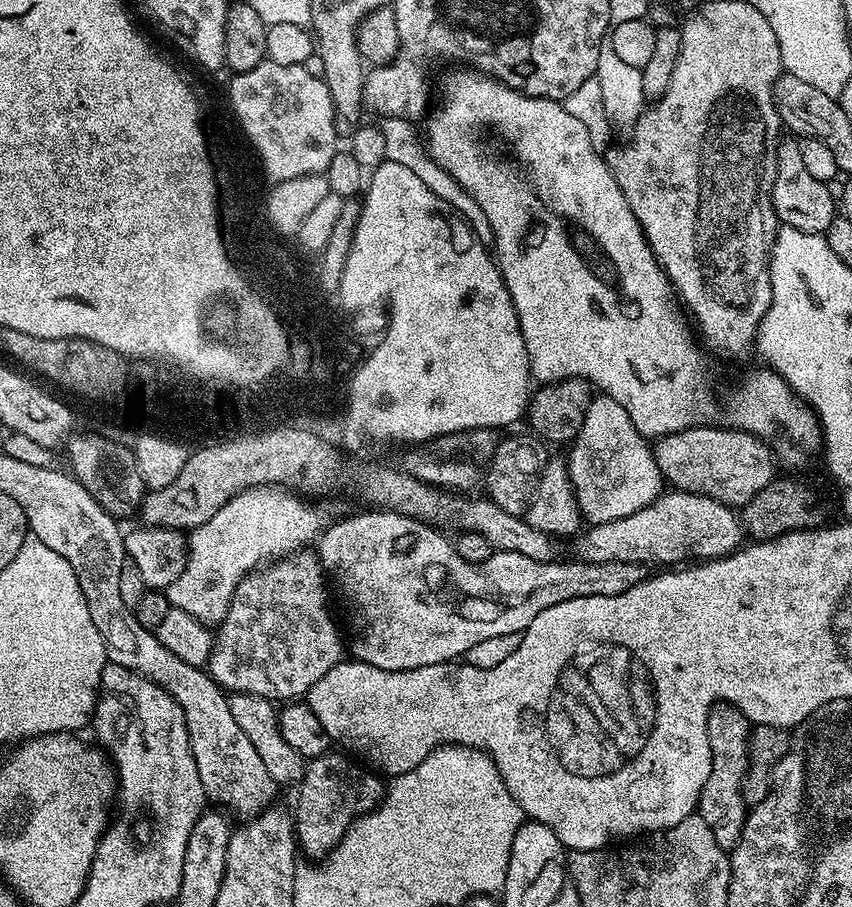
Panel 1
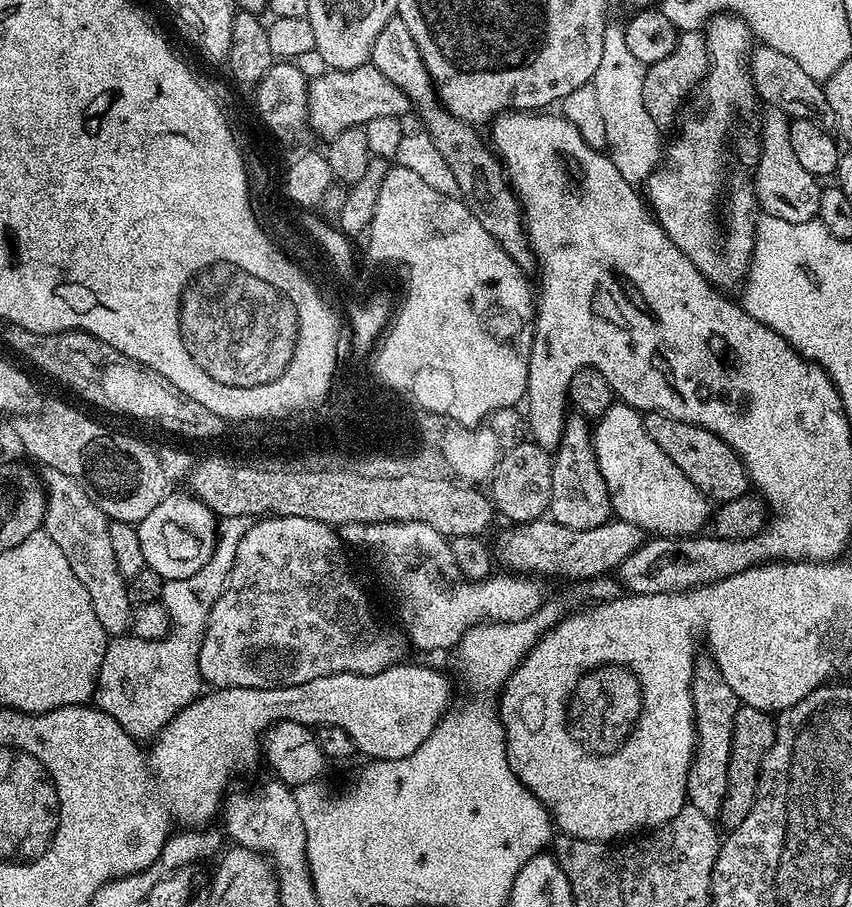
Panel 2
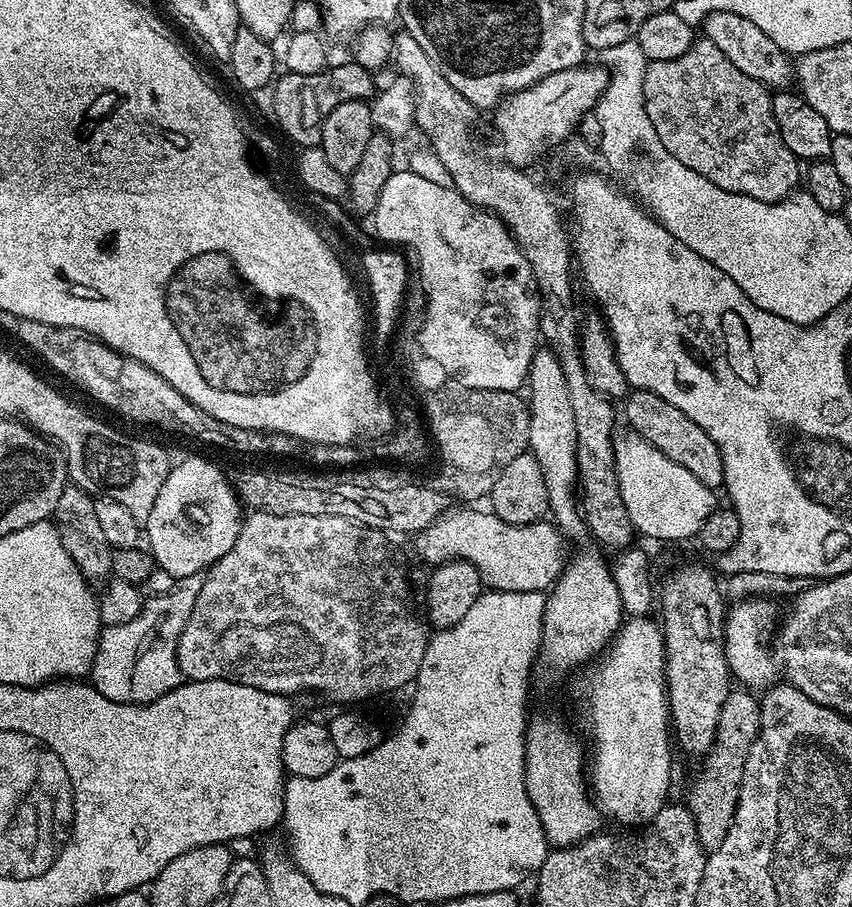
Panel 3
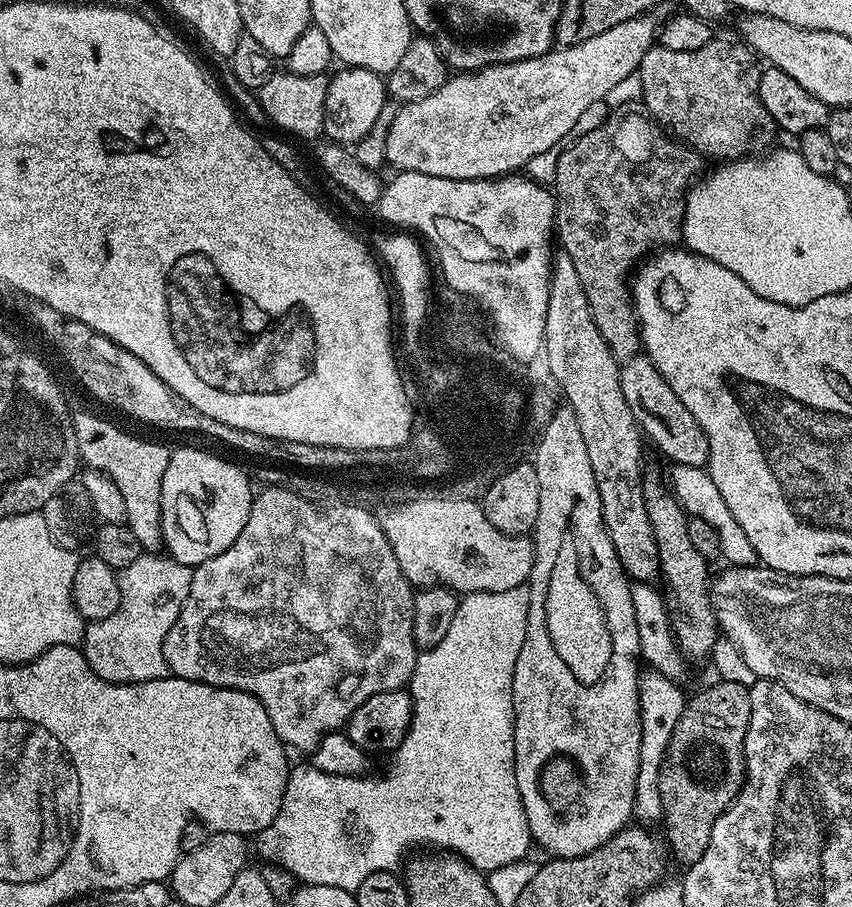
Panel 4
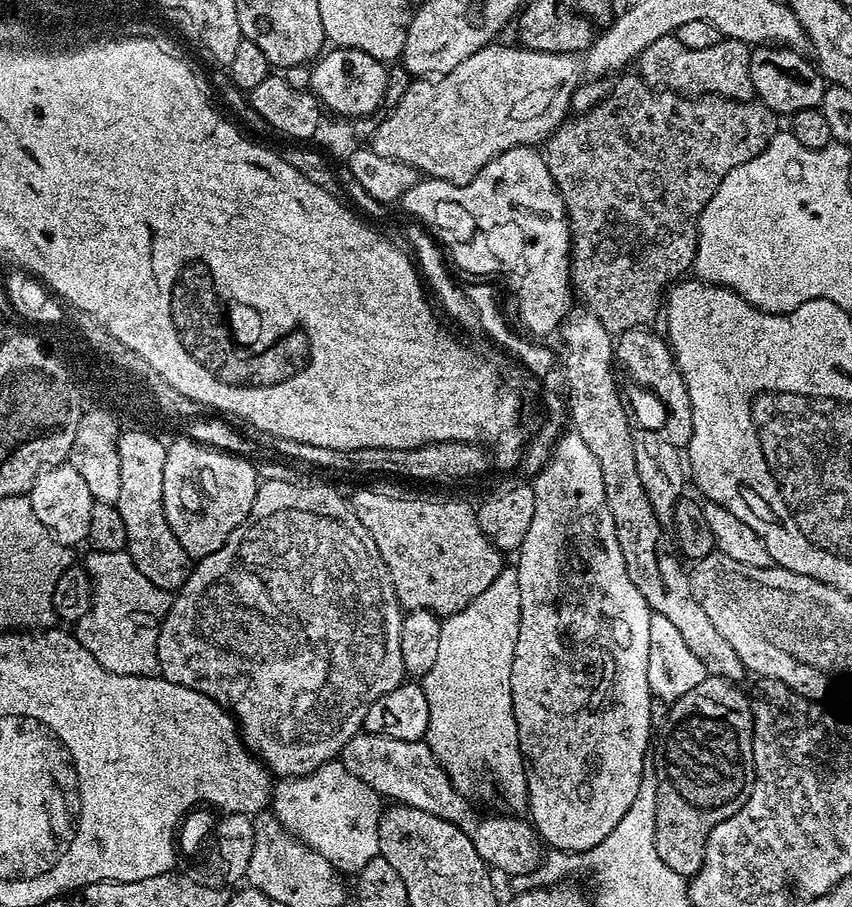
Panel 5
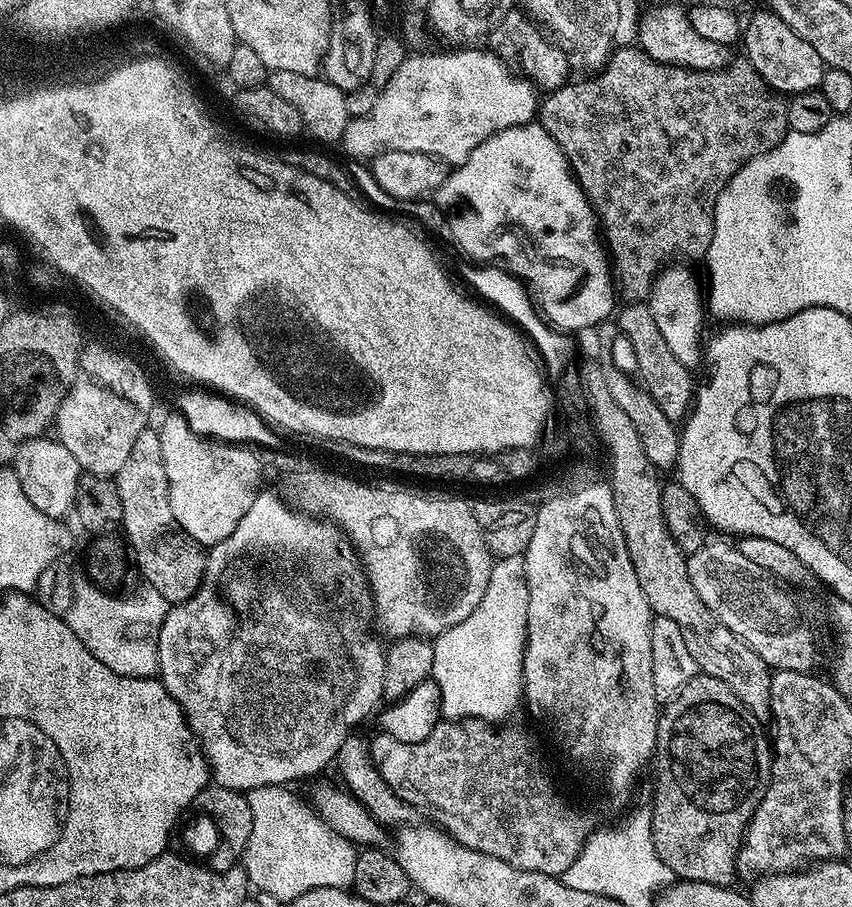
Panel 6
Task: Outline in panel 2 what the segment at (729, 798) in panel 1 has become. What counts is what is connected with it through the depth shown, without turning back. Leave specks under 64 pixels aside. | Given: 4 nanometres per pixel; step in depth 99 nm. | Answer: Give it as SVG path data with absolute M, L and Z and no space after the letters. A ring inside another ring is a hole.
M711 658L697 659L692 666L692 705L696 719L696 755L686 778L686 800L702 810L702 814L719 817L728 785L728 763L732 749L734 718L742 707L740 699L730 690L730 682L722 678L720 668Z

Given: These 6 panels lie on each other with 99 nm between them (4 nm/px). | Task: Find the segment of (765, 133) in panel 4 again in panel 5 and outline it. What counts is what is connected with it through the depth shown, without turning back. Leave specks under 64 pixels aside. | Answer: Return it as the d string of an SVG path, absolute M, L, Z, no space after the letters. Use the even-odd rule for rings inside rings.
M673 34L650 42L638 58L638 74L644 81L657 90L679 92L686 96L727 96L730 100L751 100L752 79L750 78L749 45L741 40L731 41L730 46L711 48L710 50L690 50Z

